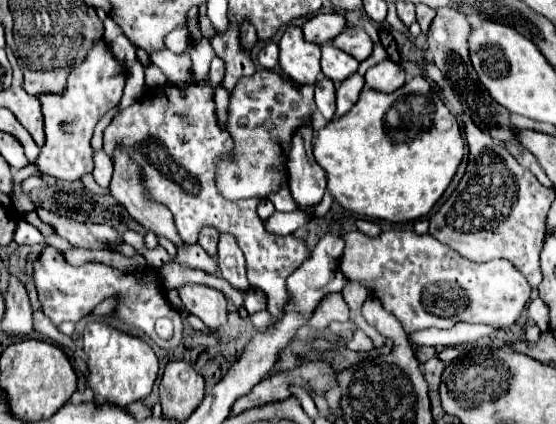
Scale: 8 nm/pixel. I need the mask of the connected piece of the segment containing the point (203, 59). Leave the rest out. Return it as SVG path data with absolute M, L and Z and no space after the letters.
M181 25L181 29L175 29L173 33L169 33L165 37L165 45L169 51L173 53L183 53L189 51L191 61L193 61L193 77L187 85L185 91L181 91L177 85L167 83L157 95L153 97L141 97L137 99L131 107L127 107L123 113L119 113L111 125L105 129L103 133L103 149L107 155L113 153L113 149L121 143L125 145L127 153L143 167L145 173L145 187L147 191L153 195L155 201L161 201L163 205L167 205L175 217L175 225L179 229L181 239L185 239L185 243L192 245L197 243L197 235L199 229L205 225L215 225L221 233L233 233L237 237L237 243L241 247L241 251L245 253L245 261L247 265L247 279L251 283L251 287L261 289L267 295L267 311L281 319L285 313L285 307L289 305L289 291L287 291L287 277L297 271L301 267L301 263L307 261L307 257L311 255L311 247L307 245L307 241L295 237L295 235L275 235L269 233L261 221L261 217L257 215L257 205L259 205L259 197L249 197L249 199L239 199L239 201L229 201L225 199L219 189L217 189L217 163L227 155L233 153L233 139L229 137L229 133L219 127L217 123L217 115L215 115L215 101L213 101L213 91L209 89L209 63L215 57L209 39L201 39L197 45L191 45L189 37L187 37L187 27Z

